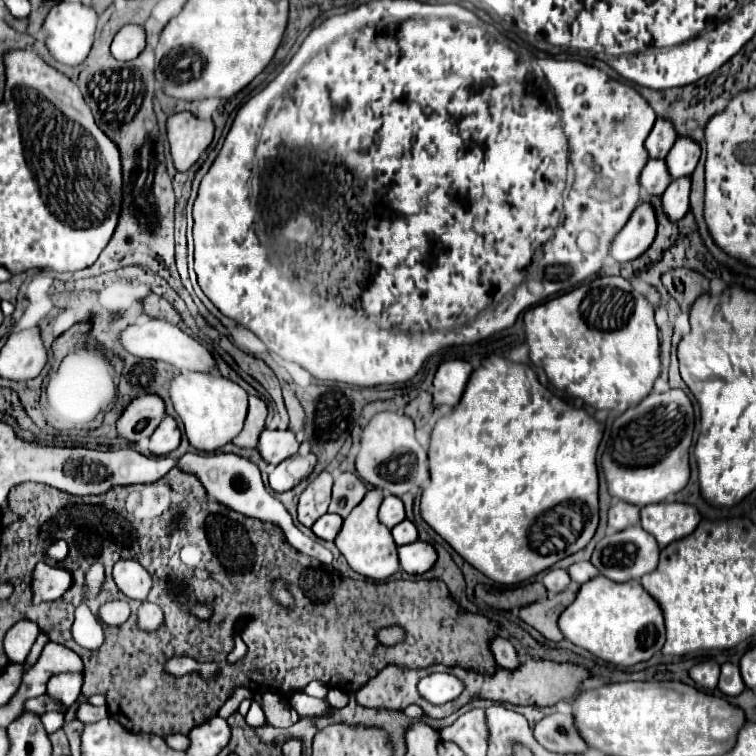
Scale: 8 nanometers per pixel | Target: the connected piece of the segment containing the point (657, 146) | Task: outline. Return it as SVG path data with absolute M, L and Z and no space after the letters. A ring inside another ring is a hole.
M657 119L647 141L645 141L645 149L649 153L649 159L665 159L673 147L675 139L677 139L677 133L675 133L673 125L665 119Z

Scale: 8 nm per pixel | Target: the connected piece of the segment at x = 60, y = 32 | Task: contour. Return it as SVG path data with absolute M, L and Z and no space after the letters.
M61 1L55 7L51 7L43 29L47 31L47 39L45 39L45 47L49 49L49 53L53 55L53 59L65 67L77 67L81 65L81 61L85 61L85 57L91 51L91 43L93 43L93 33L97 27L97 13L91 7L85 7L77 1Z

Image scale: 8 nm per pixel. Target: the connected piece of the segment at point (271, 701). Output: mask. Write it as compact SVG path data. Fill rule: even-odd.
M267 691L261 696L261 707L267 723L272 727L287 729L299 719L299 715L289 707L289 703L285 699L281 699L278 693Z

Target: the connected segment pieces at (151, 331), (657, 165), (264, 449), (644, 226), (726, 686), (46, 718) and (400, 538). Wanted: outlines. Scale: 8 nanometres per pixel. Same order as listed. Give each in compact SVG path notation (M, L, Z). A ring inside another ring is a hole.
M165 319L137 321L137 323L129 325L125 331L121 331L117 341L127 353L131 353L135 357L161 359L161 361L173 365L179 371L209 371L209 369L215 369L215 361L213 361L211 353L201 343L197 343L191 335L187 335L177 325L173 325Z
M649 161L649 163L643 167L643 171L641 171L639 183L641 183L641 187L647 191L647 195L661 197L663 191L667 189L667 185L671 183L671 177L669 177L669 171L667 171L665 161Z
M263 429L259 443L257 443L257 451L259 455L269 463L269 465L277 465L283 459L295 455L299 449L299 441L295 439L295 435L291 431L269 431Z
M641 203L625 223L621 233L617 233L617 237L613 239L609 255L617 263L633 261L649 249L649 245L655 239L655 229L657 221L653 207L649 203Z
M725 663L721 665L721 677L719 677L719 691L727 697L737 697L743 689L745 689L745 683L741 679L741 673L739 673L739 667L733 665L733 663Z
M48 711L40 715L41 722L48 734L63 727L64 715L57 711Z
M401 521L399 525L395 525L393 529L391 529L391 535L393 535L393 539L395 539L395 543L397 545L409 545L409 543L413 543L413 541L417 541L417 529L415 529L415 525L411 523L411 521Z

